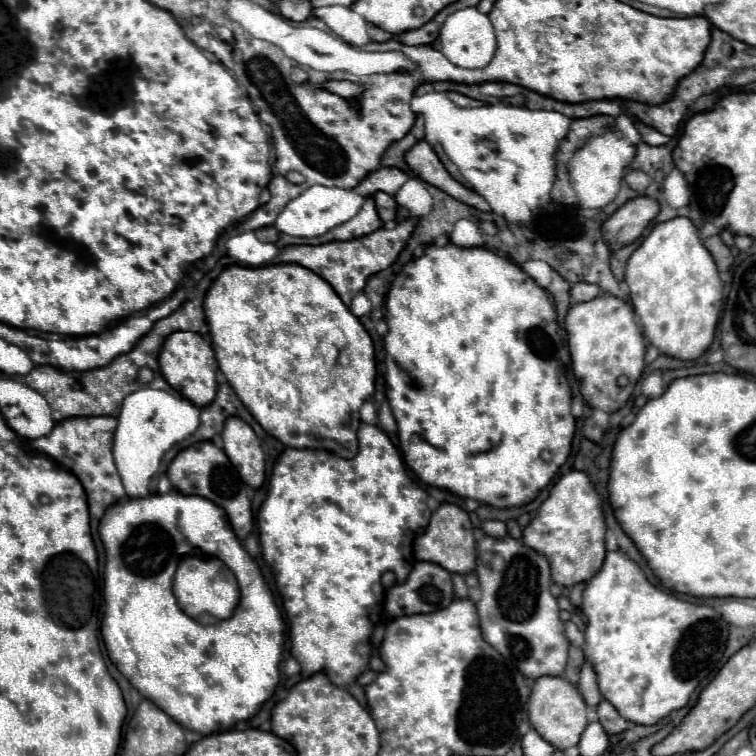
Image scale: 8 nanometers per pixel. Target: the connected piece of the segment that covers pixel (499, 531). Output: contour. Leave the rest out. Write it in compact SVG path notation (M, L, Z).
M485 521L482 529L487 535L495 538L502 538L507 534L506 524L500 521Z

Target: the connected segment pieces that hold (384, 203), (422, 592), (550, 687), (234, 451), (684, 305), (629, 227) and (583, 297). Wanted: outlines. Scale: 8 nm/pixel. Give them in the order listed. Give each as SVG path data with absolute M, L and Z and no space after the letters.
M376 192L374 202L376 202L376 210L378 210L378 214L384 222L392 222L396 218L396 208L398 206L396 206L394 196L390 196L386 192Z
M418 562L404 584L396 584L386 592L386 614L390 618L410 616L410 614L430 614L450 606L452 600L454 600L454 590L452 590L450 572L430 562Z
M538 678L532 686L530 702L528 702L528 718L534 730L558 750L568 750L578 744L580 734L584 732L586 720L586 702L580 698L576 686L566 682L564 678Z
M228 418L222 432L224 452L230 458L232 466L238 470L240 478L254 490L264 484L266 464L262 446L254 434L254 430L242 422L240 418Z
M674 218L652 228L652 232L628 260L626 284L630 290L634 312L640 318L644 338L648 340L648 344L656 346L660 354L672 356L676 360L696 360L710 348L722 310L722 282L712 256L700 242L698 230L688 218Z
M638 196L620 206L602 226L602 236L610 248L616 244L628 246L636 242L658 214L658 202L648 196Z
M578 282L570 288L570 298L572 298L572 304L578 304L578 302L588 302L592 298L598 298L602 294L602 290L596 286L596 284L588 284L588 282Z

